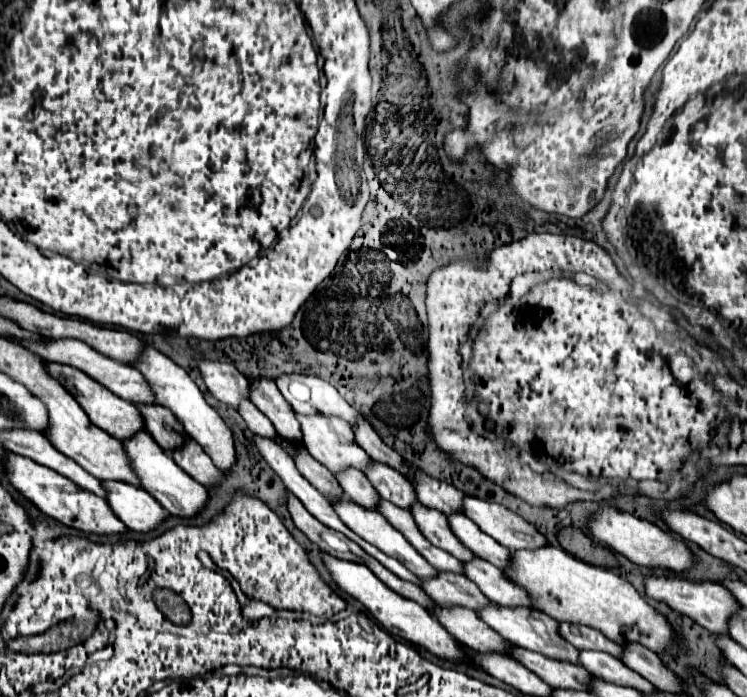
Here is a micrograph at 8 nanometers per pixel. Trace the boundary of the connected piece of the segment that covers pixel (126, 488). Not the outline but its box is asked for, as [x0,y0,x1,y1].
[103,481,165,533]

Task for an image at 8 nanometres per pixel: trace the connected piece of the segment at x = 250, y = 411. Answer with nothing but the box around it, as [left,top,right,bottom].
[237,401,277,439]

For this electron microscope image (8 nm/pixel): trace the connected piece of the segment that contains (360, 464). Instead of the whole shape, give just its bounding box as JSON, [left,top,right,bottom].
[297,415,373,473]

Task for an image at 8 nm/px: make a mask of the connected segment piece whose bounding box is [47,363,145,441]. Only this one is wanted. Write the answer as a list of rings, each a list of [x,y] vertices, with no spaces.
[[[49,363],[47,369],[49,369],[49,373],[55,379],[59,379],[59,383],[69,393],[73,393],[73,397],[77,399],[77,403],[83,407],[83,411],[89,415],[89,419],[99,429],[105,429],[109,435],[113,435],[113,437],[117,437],[121,441],[129,439],[129,437],[133,437],[133,433],[139,433],[139,431],[145,429],[145,419],[143,419],[141,411],[133,403],[117,397],[113,391],[105,389],[101,383],[93,381],[91,377],[85,377],[85,373],[81,373],[79,369],[73,369],[71,365],[61,365],[61,363]]]

